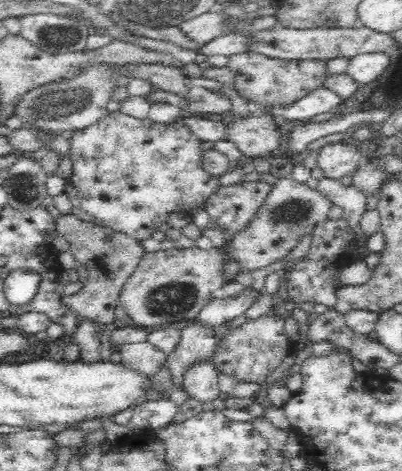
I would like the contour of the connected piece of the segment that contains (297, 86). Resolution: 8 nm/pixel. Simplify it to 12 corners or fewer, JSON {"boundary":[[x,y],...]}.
{"boundary":[[229,56],[252,108],[292,104],[329,76],[319,59]]}

